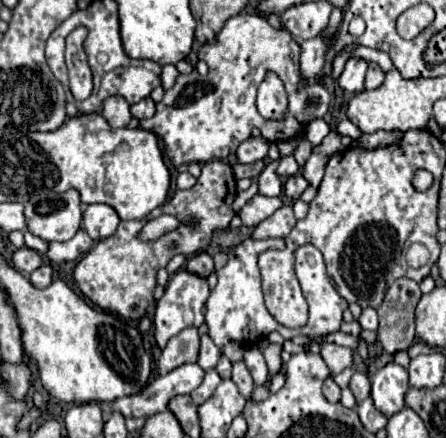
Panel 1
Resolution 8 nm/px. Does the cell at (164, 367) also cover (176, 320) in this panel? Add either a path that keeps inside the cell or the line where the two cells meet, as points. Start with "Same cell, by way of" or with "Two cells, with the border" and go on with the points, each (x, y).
Two cells, with the border (162, 349), (166, 347), (166, 344), (168, 344), (168, 342), (173, 337), (176, 337), (180, 332), (182, 332), (182, 330), (191, 327), (198, 329)

